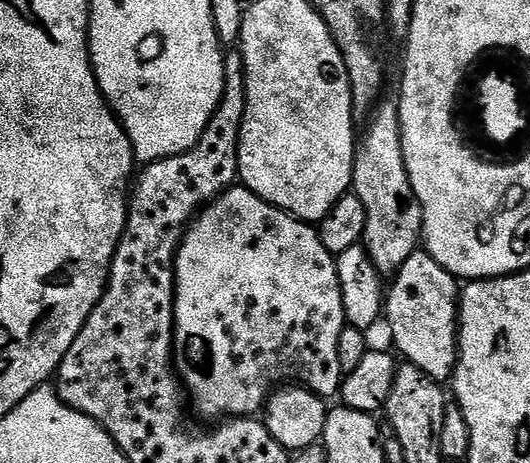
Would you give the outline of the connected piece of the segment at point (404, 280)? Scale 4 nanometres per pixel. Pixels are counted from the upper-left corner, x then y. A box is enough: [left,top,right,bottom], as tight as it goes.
[383,251,459,384]

